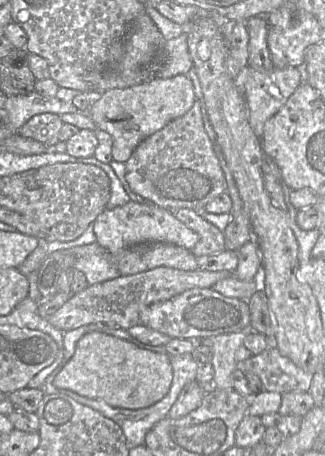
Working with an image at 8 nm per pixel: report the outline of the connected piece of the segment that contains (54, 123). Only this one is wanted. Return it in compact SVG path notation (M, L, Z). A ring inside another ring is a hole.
M42 113L31 117L18 130L18 134L52 147L59 142L59 131L63 125L59 115Z

